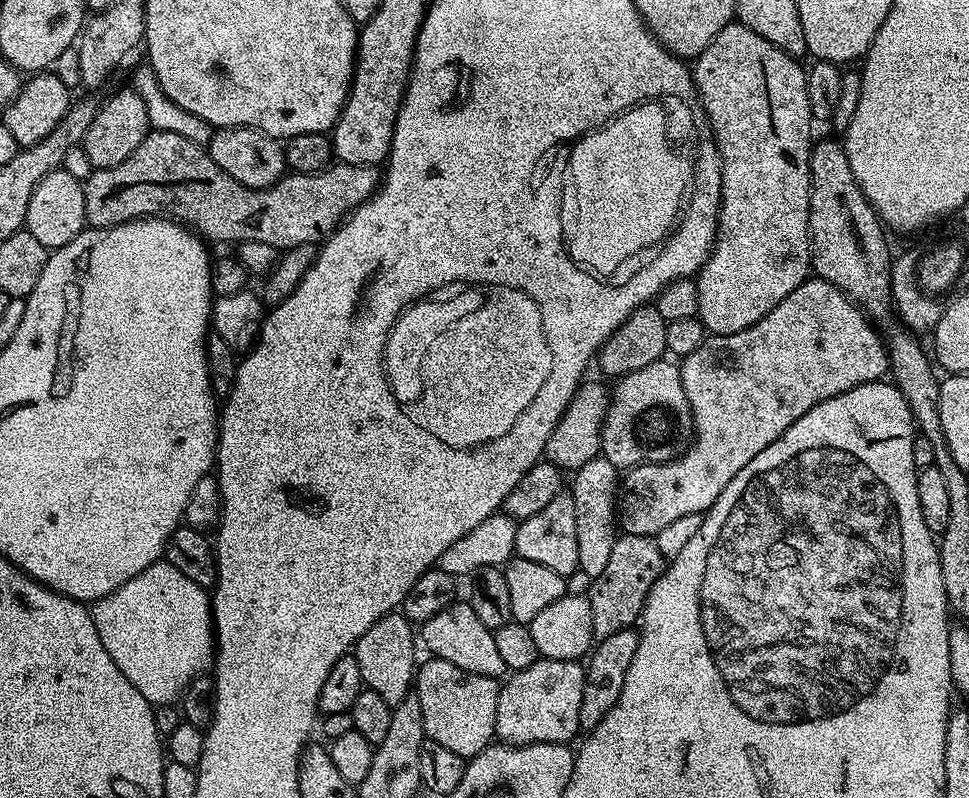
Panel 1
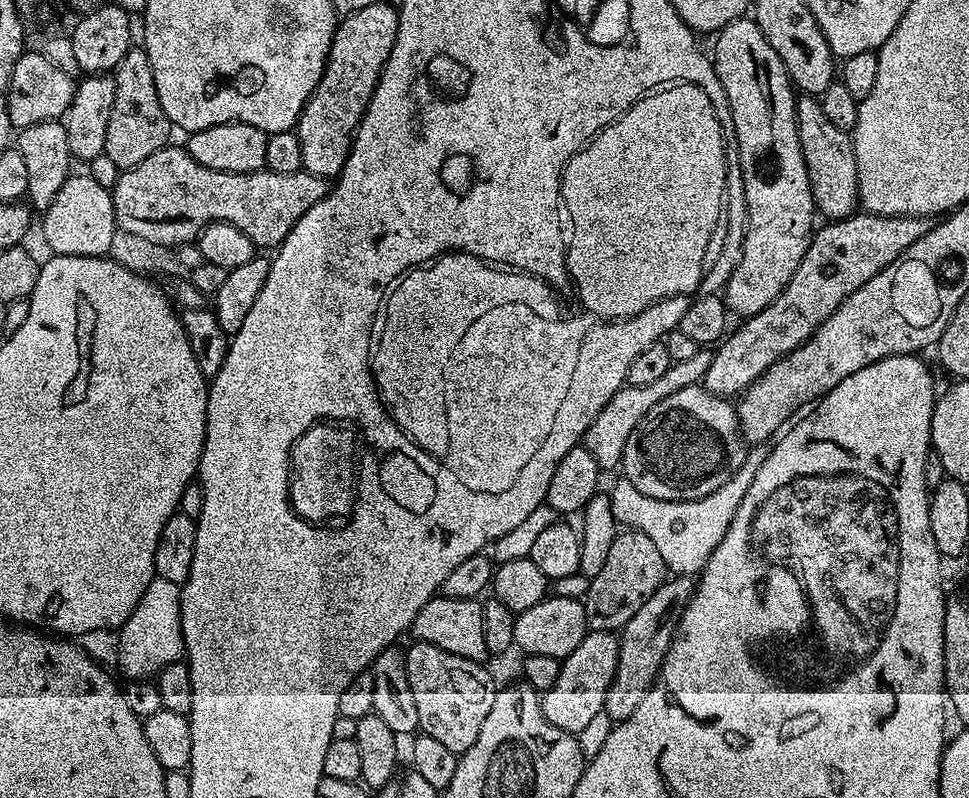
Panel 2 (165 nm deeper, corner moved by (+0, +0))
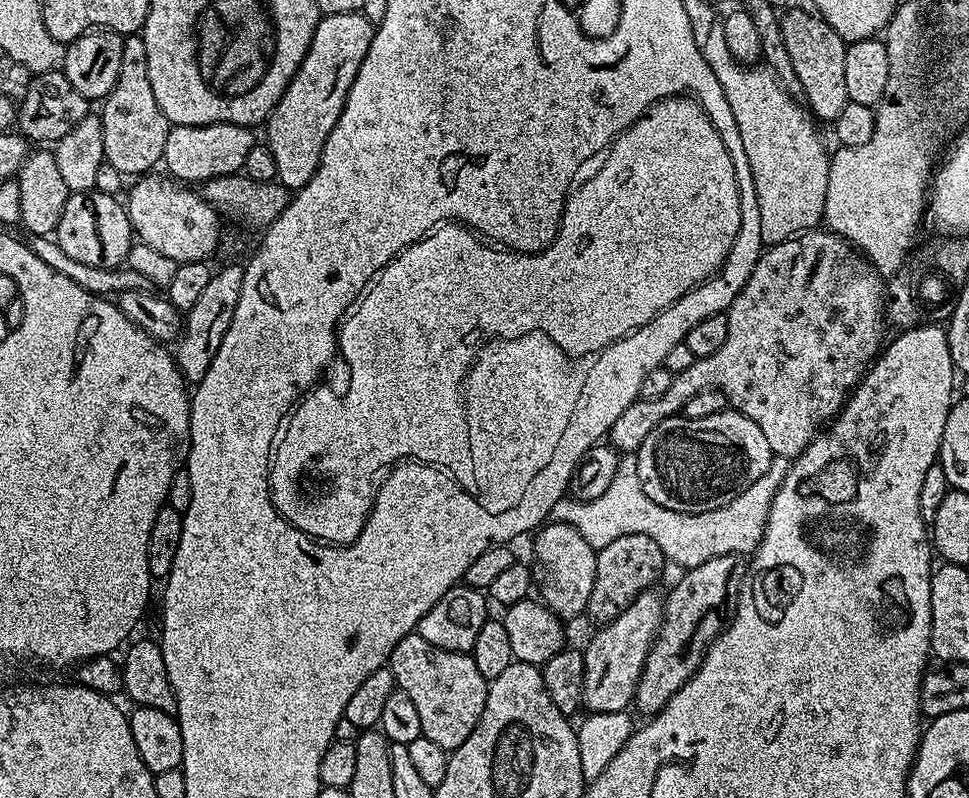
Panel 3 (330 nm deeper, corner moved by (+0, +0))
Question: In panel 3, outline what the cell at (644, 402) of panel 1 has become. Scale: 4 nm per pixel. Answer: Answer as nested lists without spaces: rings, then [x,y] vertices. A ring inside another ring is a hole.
[[[725,410],[710,414],[710,418],[690,418],[677,414],[658,422],[646,442],[634,454],[636,473],[646,498],[654,498],[658,506],[675,512],[705,512],[718,510],[746,486],[758,482],[770,470],[774,457],[770,442],[741,412]]]

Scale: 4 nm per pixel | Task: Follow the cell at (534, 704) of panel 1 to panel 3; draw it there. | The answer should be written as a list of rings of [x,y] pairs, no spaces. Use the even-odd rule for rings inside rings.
[[[655,591],[643,592],[624,613],[614,622],[603,625],[592,636],[584,653],[584,703],[583,707],[589,713],[593,712],[622,712],[635,701],[638,678],[644,669],[648,651],[656,641],[656,632],[660,629],[660,621],[664,618],[664,600],[655,596]]]

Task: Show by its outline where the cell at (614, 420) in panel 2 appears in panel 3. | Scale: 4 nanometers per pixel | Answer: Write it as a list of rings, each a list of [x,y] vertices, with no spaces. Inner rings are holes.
[[[809,230],[761,251],[748,285],[728,307],[730,330],[723,346],[709,356],[697,356],[686,370],[675,373],[666,394],[649,400],[641,398],[626,406],[608,431],[611,447],[621,454],[635,454],[658,422],[683,413],[694,394],[711,388],[722,393],[731,411],[741,412],[758,425],[766,442],[770,442],[773,457],[795,458],[812,444],[825,425],[840,415],[852,389],[879,357],[880,339],[886,329],[886,284],[880,273],[843,236],[831,230],[820,231]]]

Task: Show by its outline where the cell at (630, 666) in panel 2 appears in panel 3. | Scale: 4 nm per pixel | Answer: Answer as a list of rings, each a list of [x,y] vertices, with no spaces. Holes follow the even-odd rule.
[[[739,555],[719,556],[710,558],[710,562],[702,562],[696,568],[689,568],[683,573],[684,576],[672,589],[664,600],[664,618],[660,621],[660,629],[656,632],[656,641],[648,651],[648,657],[644,663],[642,674],[638,678],[634,708],[645,712],[645,717],[651,718],[660,712],[686,686],[688,679],[700,668],[704,661],[704,654],[713,640],[720,635],[726,621],[735,613],[736,602],[740,599],[740,590],[746,580],[746,564]]]

